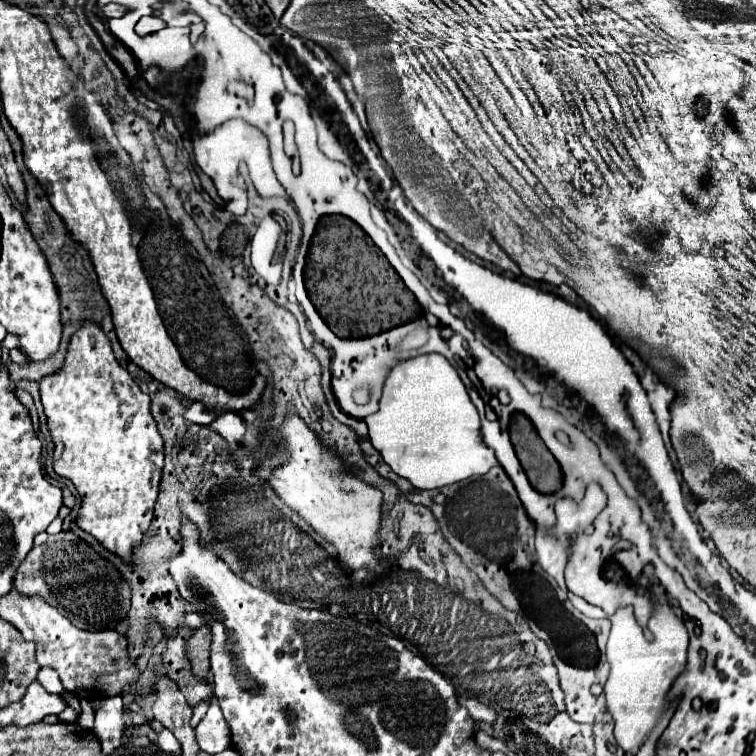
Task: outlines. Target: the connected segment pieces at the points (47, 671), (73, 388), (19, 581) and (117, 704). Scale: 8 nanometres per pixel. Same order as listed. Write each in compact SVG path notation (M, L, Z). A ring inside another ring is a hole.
M42 667L36 679L38 679L38 683L40 683L44 689L48 689L48 691L52 691L52 693L56 693L56 695L62 695L62 693L66 691L66 689L62 687L60 679L58 679L58 673L56 673L54 669L50 669L50 667Z
M84 321L84 325L70 337L64 365L60 371L42 377L40 397L54 441L54 471L70 479L82 497L82 507L76 519L78 527L94 535L108 551L130 561L132 547L142 541L142 535L152 521L164 467L164 439L150 413L150 397L140 391L128 369L114 357L106 333L100 323L94 321Z
M72 531L50 535L44 545L30 551L14 575L14 589L22 595L42 597L68 617L72 625L86 631L116 629L118 621L128 615L132 595L122 573Z
M106 697L102 705L96 709L96 721L94 721L94 735L98 737L104 755L110 755L122 739L124 733L124 705L122 697Z

